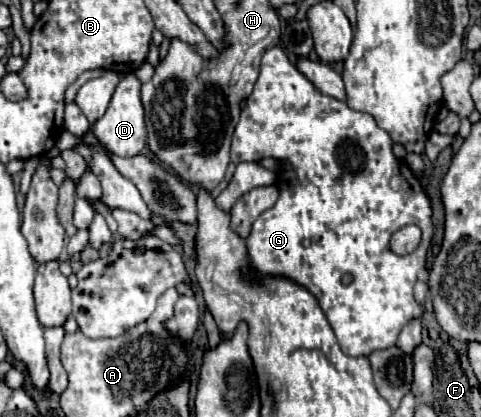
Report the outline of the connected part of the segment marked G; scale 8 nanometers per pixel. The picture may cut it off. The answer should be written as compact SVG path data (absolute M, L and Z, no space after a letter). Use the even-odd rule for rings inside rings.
M275 46L263 54L259 78L241 112L231 144L233 164L259 162L269 156L281 160L285 168L277 176L281 190L279 200L253 222L247 238L253 266L261 274L285 276L307 288L317 298L345 354L367 356L373 350L393 346L399 330L423 312L413 298L413 286L425 268L433 224L429 198L413 172L393 156L389 134L381 130L369 114L351 110L343 100L323 96L313 82L295 68L285 52ZM407 224L419 226L423 240L409 256L395 256L389 250L389 238ZM345 272L353 274L349 286L341 284Z

